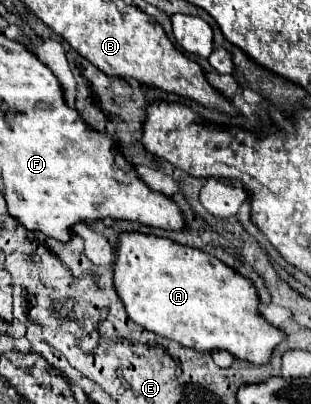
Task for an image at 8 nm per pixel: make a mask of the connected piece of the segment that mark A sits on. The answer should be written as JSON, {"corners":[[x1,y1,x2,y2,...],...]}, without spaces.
{"corners":[[124,231,118,235,114,289,128,317,144,329,196,351,226,349,234,357,262,365,284,333,258,313,258,295,250,279,216,257,172,239]]}

